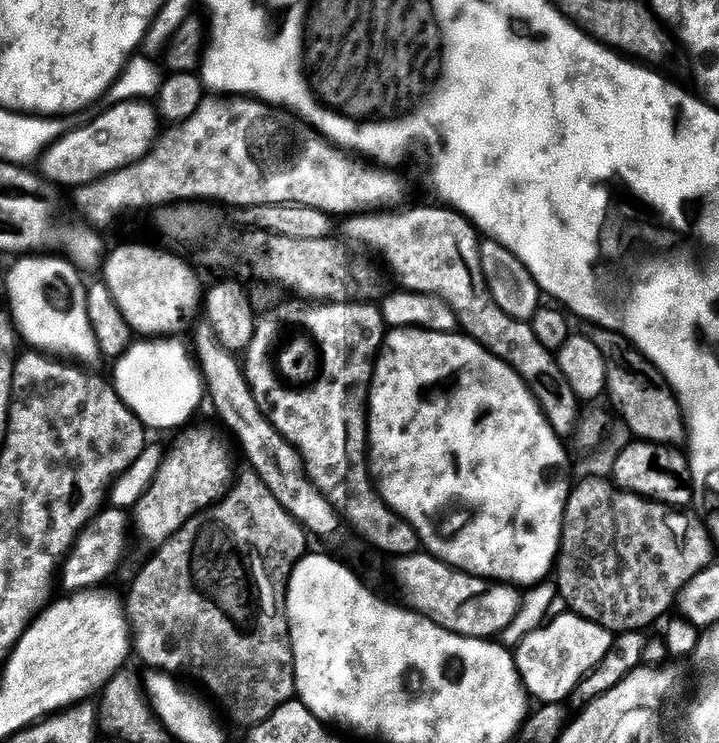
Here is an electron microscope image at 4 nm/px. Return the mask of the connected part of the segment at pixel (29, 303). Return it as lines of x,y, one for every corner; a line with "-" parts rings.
56,254
25,255
9,270
7,307
12,322
23,343
25,340
33,349
56,358
67,358
80,366
92,366
88,364
99,361
101,355
86,310
85,277
71,260
52,255

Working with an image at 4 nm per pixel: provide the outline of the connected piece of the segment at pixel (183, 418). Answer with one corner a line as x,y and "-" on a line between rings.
144,338
132,343
115,361
115,390
121,402
144,423
145,429
183,429
199,410
200,402
205,401
206,385
197,361
191,355
180,356
176,343
172,338

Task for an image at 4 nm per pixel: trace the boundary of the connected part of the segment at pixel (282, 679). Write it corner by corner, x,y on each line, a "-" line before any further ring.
247,474
232,484
230,491
219,503
211,508
197,513
190,521
191,527
200,528
200,533
192,540
188,548
187,533
178,532
172,536
169,542
157,547
153,560
144,564
144,569
136,576
132,584
132,601
129,599
126,604
126,611
130,621
130,631
134,637
135,655
140,655
152,670
159,670
169,674
181,674
189,672
197,676
202,683
222,702
227,714
233,716
240,724
255,726
262,723
274,710
278,710
289,700
296,696
296,671
292,661
292,642
288,638
288,614
286,611
286,597
288,595
288,577
296,569
296,564
309,551
309,535
299,524
293,520
290,513
280,505
270,494
270,490
262,483
260,477
255,474

